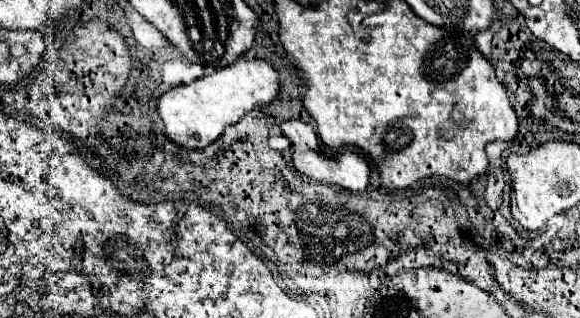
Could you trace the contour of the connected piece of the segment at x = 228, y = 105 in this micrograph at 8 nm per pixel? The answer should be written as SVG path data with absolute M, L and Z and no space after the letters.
M240 57L234 65L216 69L194 83L170 89L158 99L158 113L164 121L166 135L188 149L206 147L216 141L224 127L238 123L254 107L270 105L280 95L278 71L264 59Z

